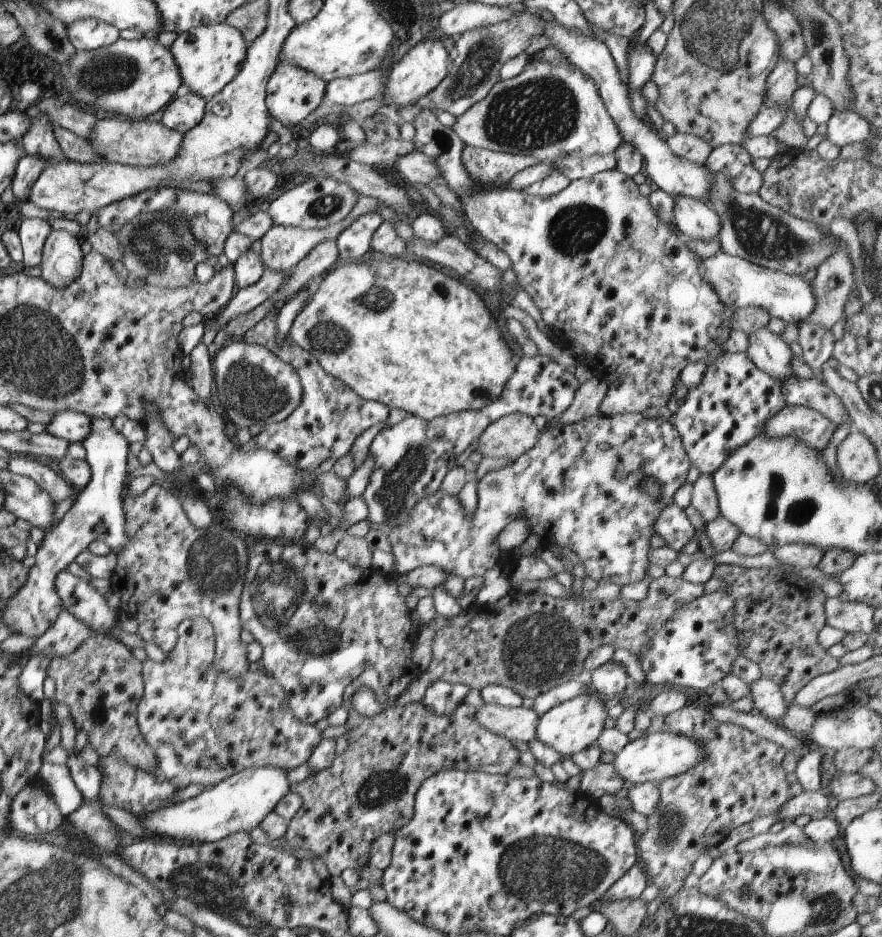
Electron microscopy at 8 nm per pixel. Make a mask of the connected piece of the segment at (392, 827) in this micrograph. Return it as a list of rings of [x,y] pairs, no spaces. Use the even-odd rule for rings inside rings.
[[[464,703],[458,704],[455,710],[448,715],[433,714],[426,708],[421,708],[419,704],[417,704],[417,710],[415,710],[415,706],[413,706],[413,708],[407,708],[407,706],[405,706],[405,708],[401,708],[401,710],[397,706],[389,706],[388,708],[383,708],[379,714],[369,716],[369,718],[357,716],[351,708],[349,708],[349,712],[351,712],[351,714],[349,714],[349,720],[345,722],[347,726],[351,726],[351,730],[347,729],[347,732],[345,732],[347,748],[345,748],[341,754],[334,755],[333,762],[331,762],[329,768],[325,768],[325,770],[321,770],[321,772],[314,772],[302,781],[290,784],[289,790],[301,798],[301,806],[299,810],[293,814],[293,818],[290,818],[289,822],[286,823],[286,831],[283,836],[288,846],[307,850],[311,852],[311,854],[321,858],[331,877],[339,876],[342,870],[359,870],[359,868],[363,868],[363,866],[367,865],[369,846],[373,844],[373,840],[375,840],[377,836],[381,836],[381,834],[394,833],[397,829],[400,829],[409,822],[409,819],[413,816],[416,790],[422,785],[422,782],[432,774],[443,770],[455,769],[485,771],[487,773],[505,775],[512,766],[517,764],[520,755],[520,752],[517,751],[506,738],[497,736],[490,730],[483,728],[480,724],[477,724],[477,720],[475,719],[477,708],[472,705],[465,705]],[[407,710],[413,710],[411,720],[407,718]]]

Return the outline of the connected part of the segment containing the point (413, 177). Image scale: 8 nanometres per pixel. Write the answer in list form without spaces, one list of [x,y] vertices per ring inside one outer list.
[[[415,149],[405,156],[399,156],[392,165],[395,172],[411,184],[429,184],[429,180],[435,180],[441,176],[441,170],[435,166],[435,162],[425,154]]]

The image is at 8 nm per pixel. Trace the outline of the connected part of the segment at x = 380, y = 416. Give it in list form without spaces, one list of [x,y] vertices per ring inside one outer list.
[[[267,312],[262,320],[259,320],[253,328],[246,330],[242,341],[249,344],[264,345],[279,360],[292,366],[299,377],[301,385],[301,398],[297,408],[291,414],[275,424],[263,425],[260,432],[255,435],[257,448],[263,448],[279,454],[285,462],[295,466],[297,470],[313,473],[318,470],[319,464],[327,458],[339,458],[349,453],[353,441],[364,430],[386,424],[389,416],[389,408],[377,401],[365,400],[358,397],[344,382],[327,374],[315,358],[299,348],[291,338],[277,340],[273,337],[273,325],[276,315]]]

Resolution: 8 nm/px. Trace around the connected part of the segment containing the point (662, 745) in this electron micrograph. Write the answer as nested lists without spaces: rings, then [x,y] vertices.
[[[664,729],[655,733],[648,732],[631,742],[624,742],[621,752],[614,754],[612,764],[617,770],[617,776],[620,776],[621,780],[627,784],[643,782],[658,784],[663,779],[677,776],[697,766],[697,762],[701,762],[703,758],[705,758],[705,752],[693,738]]]

